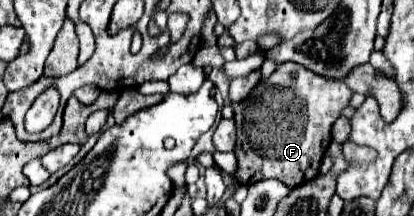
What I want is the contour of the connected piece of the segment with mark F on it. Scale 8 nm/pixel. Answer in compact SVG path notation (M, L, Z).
M283 62L279 68L267 78L265 82L259 82L251 96L247 100L241 100L239 104L233 104L233 120L237 126L237 172L235 180L239 184L251 186L265 178L277 178L289 188L297 188L303 182L313 180L319 174L319 164L325 154L325 150L331 144L331 126L341 116L341 110L349 106L351 100L351 88L347 88L345 82L339 80L323 80L323 76L317 76L315 72L309 72L307 68L301 68L299 64Z

